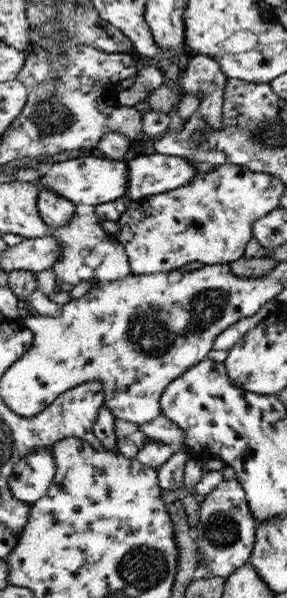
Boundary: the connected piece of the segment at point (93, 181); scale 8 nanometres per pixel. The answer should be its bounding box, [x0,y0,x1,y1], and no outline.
[39,155,130,204]

